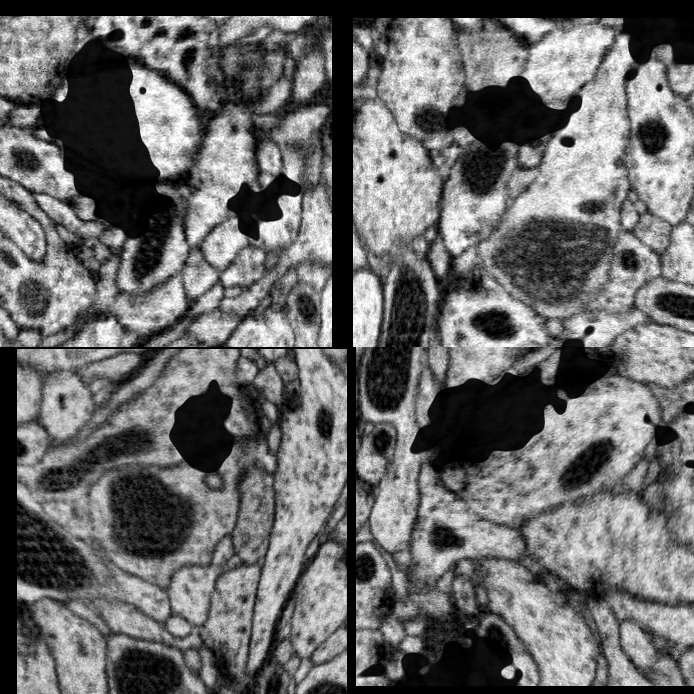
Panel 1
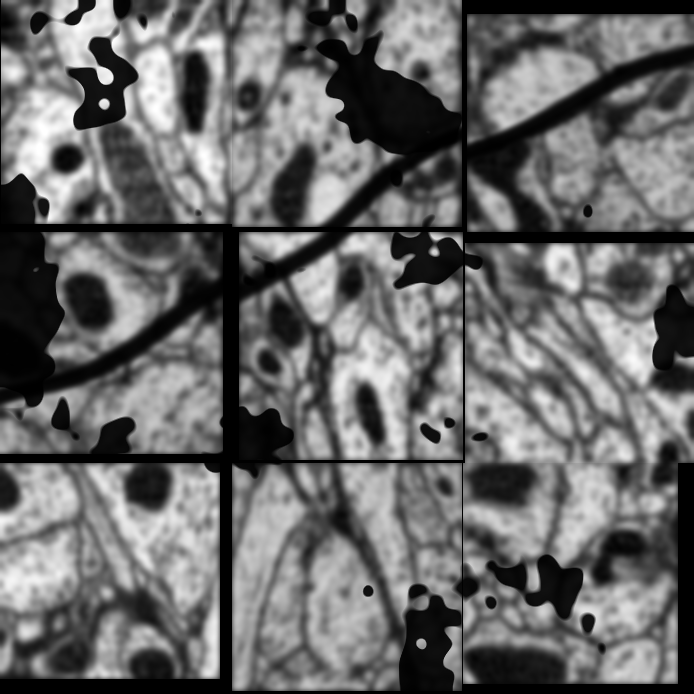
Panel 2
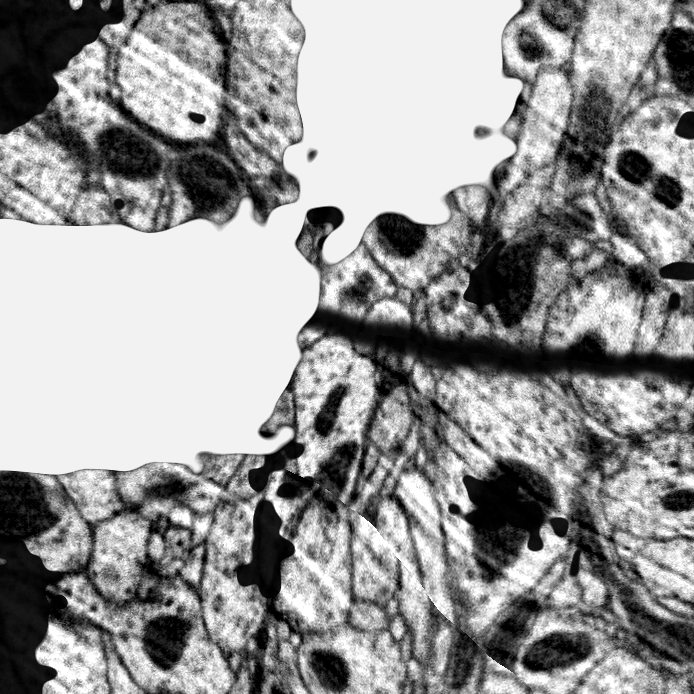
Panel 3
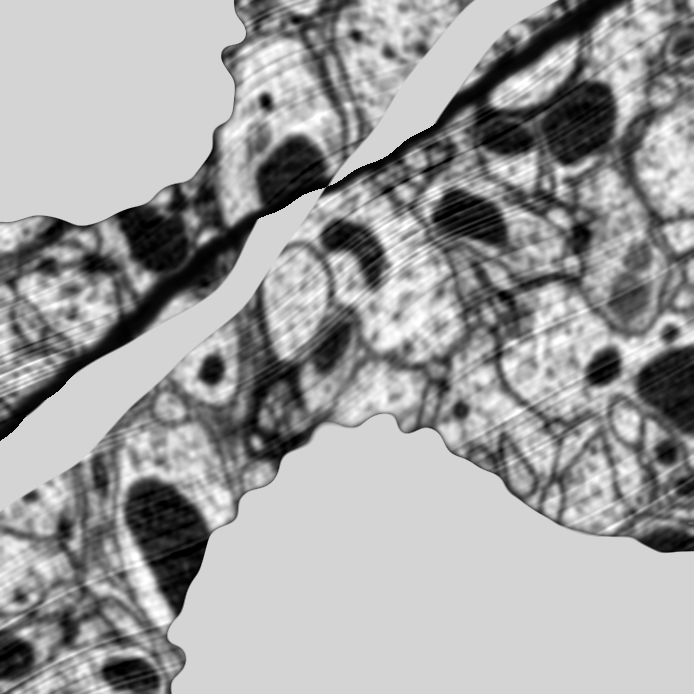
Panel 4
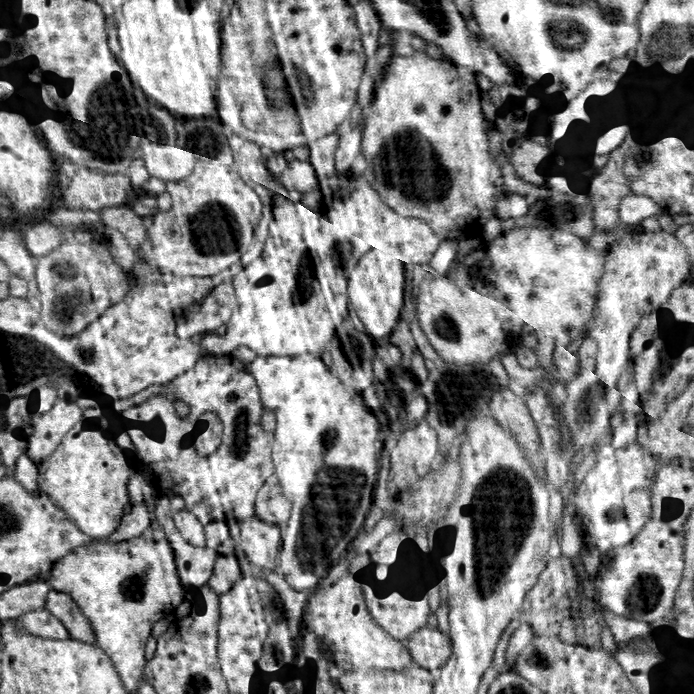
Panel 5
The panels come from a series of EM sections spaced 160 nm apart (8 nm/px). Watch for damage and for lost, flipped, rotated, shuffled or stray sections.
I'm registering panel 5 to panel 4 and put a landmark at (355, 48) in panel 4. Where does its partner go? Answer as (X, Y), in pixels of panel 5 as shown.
(332, 54)

